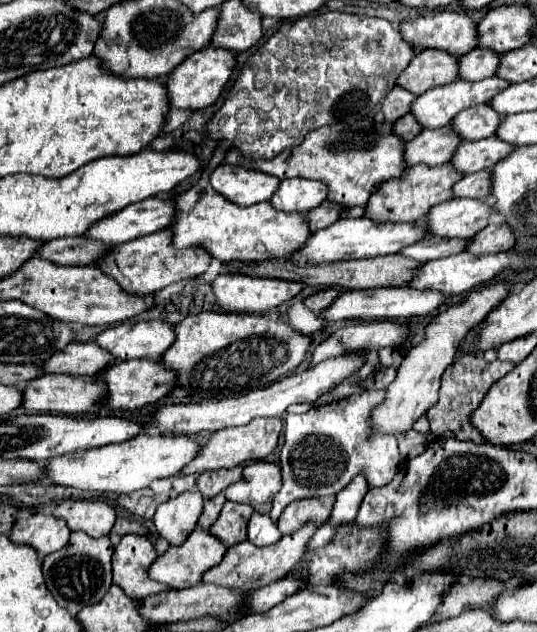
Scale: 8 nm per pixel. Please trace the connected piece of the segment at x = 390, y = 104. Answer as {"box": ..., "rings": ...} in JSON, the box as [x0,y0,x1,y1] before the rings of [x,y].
{"box":[382,86,416,122],"rings":[[[394,86],[392,92],[388,92],[388,96],[382,102],[382,114],[386,116],[388,122],[396,122],[404,114],[408,114],[408,108],[414,100],[416,100],[416,96],[412,92],[408,92],[400,86]]]}

